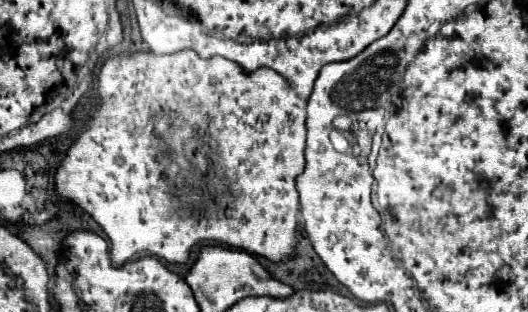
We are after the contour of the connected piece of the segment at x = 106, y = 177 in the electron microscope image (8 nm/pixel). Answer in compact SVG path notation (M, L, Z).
M190 48L178 50L174 54L164 54L164 56L156 56L152 52L132 52L132 54L108 56L102 62L96 92L98 92L98 100L90 108L90 118L84 130L80 132L80 136L66 150L66 156L62 158L62 162L58 164L54 184L56 184L56 194L62 200L68 200L70 204L78 206L100 224L100 228L110 240L110 256L112 256L114 266L120 266L142 254L150 254L168 264L186 264L190 258L190 250L194 246L198 244L204 246L204 244L214 244L214 242L218 242L220 246L238 248L256 256L264 256L266 260L274 264L280 264L282 260L290 260L298 256L296 232L300 228L300 222L298 222L300 204L296 178L302 174L305 166L306 100L302 100L300 96L294 96L284 76L278 76L278 72L270 68L258 68L254 72L246 72L242 66L226 58L218 58L218 56L204 60Z

